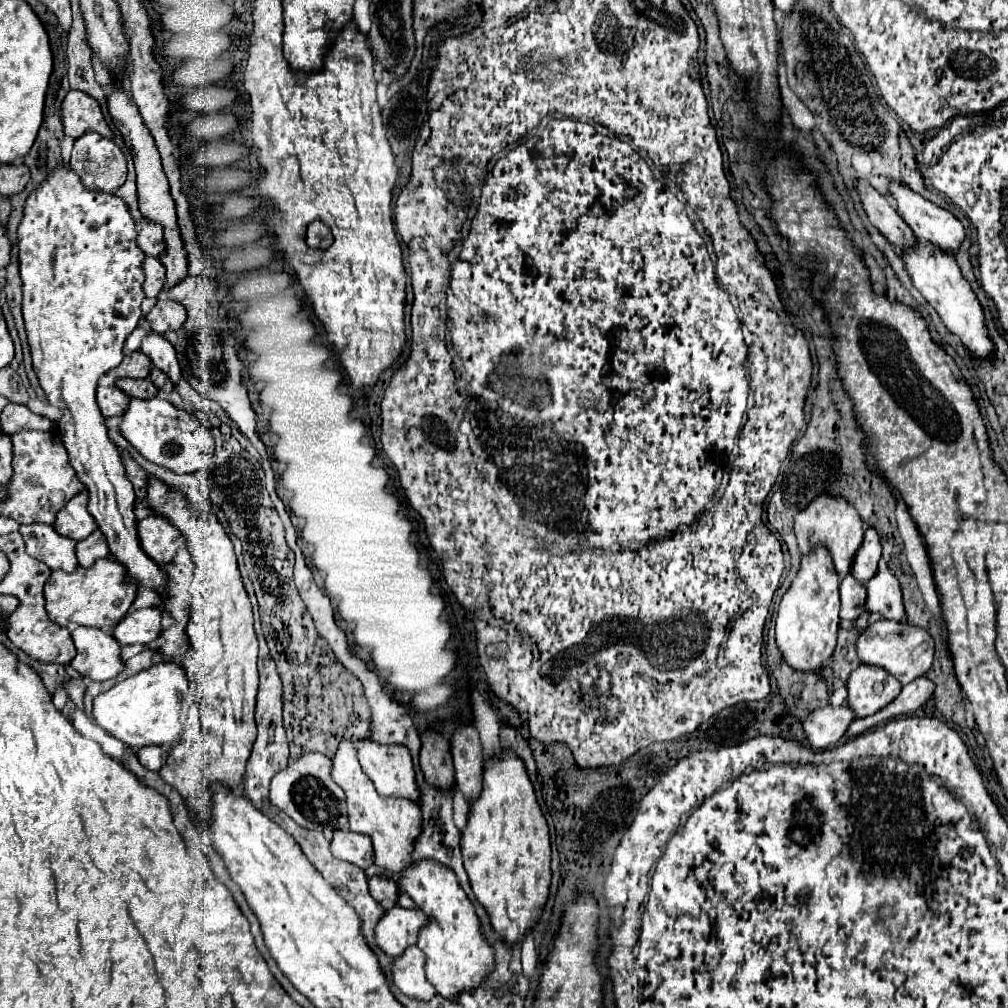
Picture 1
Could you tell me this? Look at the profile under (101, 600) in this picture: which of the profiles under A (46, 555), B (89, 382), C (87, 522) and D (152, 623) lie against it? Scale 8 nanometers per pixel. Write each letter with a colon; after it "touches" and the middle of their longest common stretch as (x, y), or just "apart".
A: touches (66, 571)
B: touches (127, 572)
C: apart
D: touches (121, 619)

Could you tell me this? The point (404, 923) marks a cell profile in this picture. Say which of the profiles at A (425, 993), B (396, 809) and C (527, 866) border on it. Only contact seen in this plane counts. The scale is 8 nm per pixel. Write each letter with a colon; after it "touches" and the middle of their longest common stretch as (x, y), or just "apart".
A: touches (404, 951)
B: apart
C: apart

